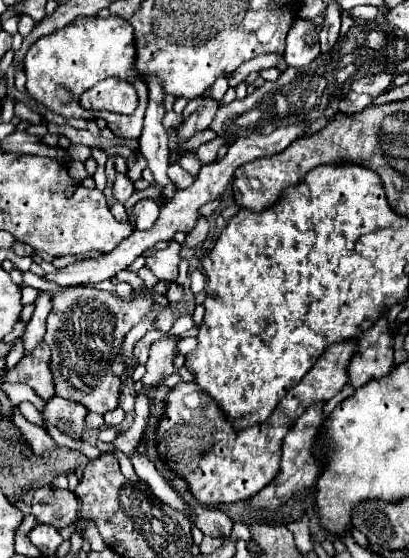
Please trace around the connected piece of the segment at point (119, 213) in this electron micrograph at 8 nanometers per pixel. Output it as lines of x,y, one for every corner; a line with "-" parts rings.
105,189
105,193
107,193
107,199
109,199
109,209
111,209
113,217
115,217
117,221
123,221
123,223
129,223
129,215
127,215
127,211
125,211
123,203
115,201
115,199
113,199
111,195
109,195
109,189

